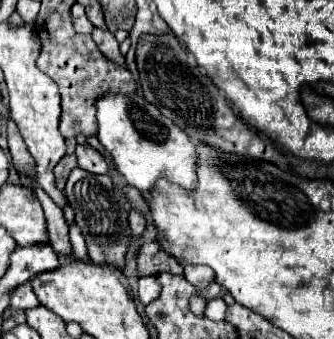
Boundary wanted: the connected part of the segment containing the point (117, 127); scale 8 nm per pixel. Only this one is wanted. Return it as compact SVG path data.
M133 92L131 96L107 94L101 96L95 106L99 122L97 138L103 144L103 148L111 154L117 170L125 176L125 180L131 186L147 194L155 186L157 178L169 178L181 188L195 190L197 186L195 144L181 128L177 128L173 120L169 120L167 116L159 118L161 116L159 108L149 104L141 92Z

